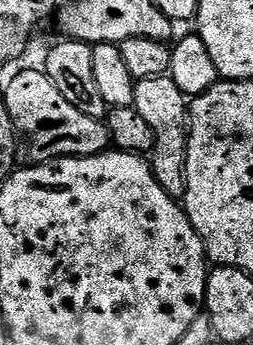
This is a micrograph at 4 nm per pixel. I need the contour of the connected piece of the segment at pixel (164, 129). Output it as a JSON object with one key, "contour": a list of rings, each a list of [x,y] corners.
{"contour":[[[141,77],[136,81],[132,105],[150,123],[154,143],[150,154],[152,174],[158,179],[162,191],[177,199],[186,191],[186,159],[188,158],[188,125],[186,124],[186,98],[171,77]]]}

